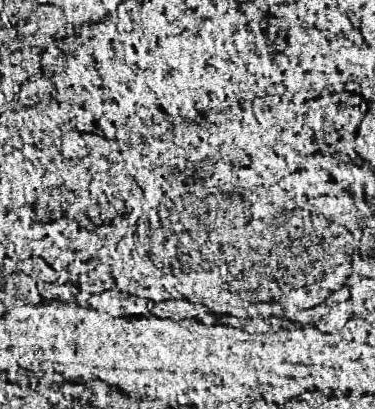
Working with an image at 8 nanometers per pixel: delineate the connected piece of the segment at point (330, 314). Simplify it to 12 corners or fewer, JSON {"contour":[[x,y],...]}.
{"contour":[[349,301],[337,303],[315,321],[319,331],[335,333],[351,313]]}

